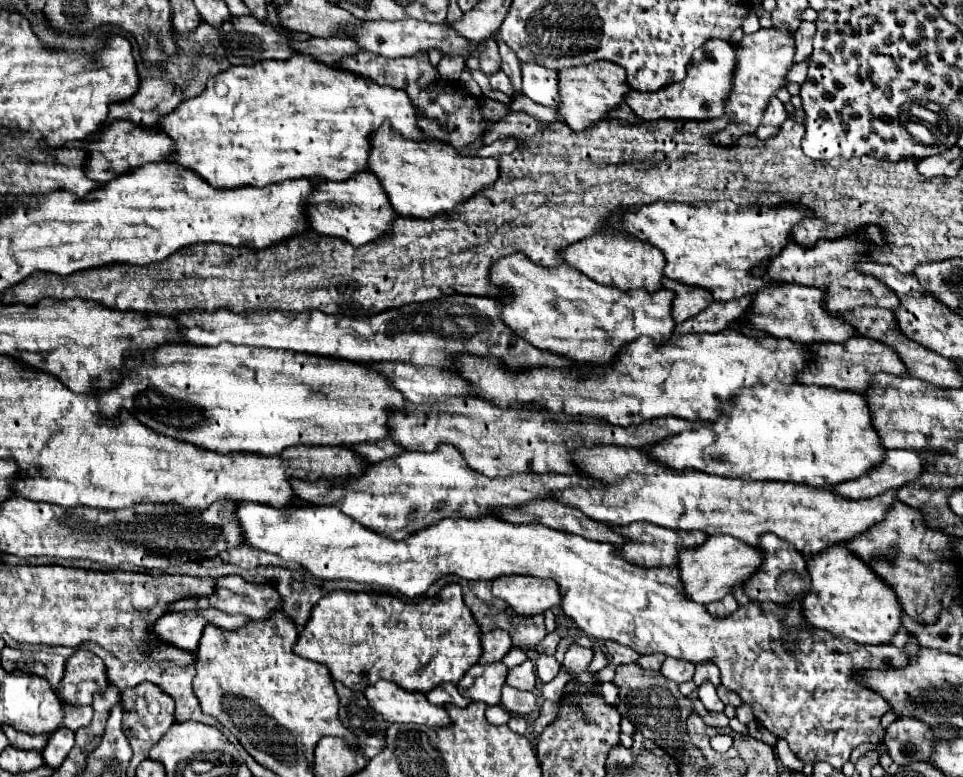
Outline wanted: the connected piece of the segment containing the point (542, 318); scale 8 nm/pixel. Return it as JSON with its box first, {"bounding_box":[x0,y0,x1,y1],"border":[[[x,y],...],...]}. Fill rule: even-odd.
{"bounding_box":[491,253,675,363],"border":[[[513,253],[513,255],[507,255],[505,259],[497,259],[497,263],[491,267],[491,283],[503,291],[503,297],[501,297],[501,303],[503,303],[503,309],[501,309],[501,319],[503,323],[509,325],[509,329],[515,333],[515,335],[521,335],[521,339],[525,339],[527,343],[531,343],[533,347],[537,349],[543,349],[543,351],[551,351],[551,353],[557,353],[557,355],[565,355],[565,357],[571,357],[575,361],[581,361],[581,363],[611,363],[613,357],[617,355],[617,351],[625,345],[629,345],[633,339],[641,337],[641,335],[647,335],[647,337],[663,337],[667,339],[671,333],[673,333],[673,327],[675,327],[675,321],[671,317],[671,299],[675,297],[673,291],[669,289],[659,289],[655,293],[649,293],[645,289],[633,289],[633,291],[621,291],[617,287],[605,287],[601,283],[595,283],[593,279],[589,279],[587,275],[579,273],[575,267],[567,265],[567,267],[537,267],[535,263],[531,263],[529,257],[521,255],[521,253]]]}

